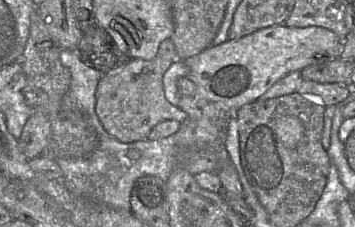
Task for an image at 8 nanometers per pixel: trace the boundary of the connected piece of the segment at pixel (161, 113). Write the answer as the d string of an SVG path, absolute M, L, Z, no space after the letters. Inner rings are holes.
M171 39L160 44L156 56L151 60L131 59L126 65L104 74L96 92L96 115L104 129L122 143L147 140L157 124L175 120L184 123L188 116L180 108L171 105L165 98L163 77L178 59Z

